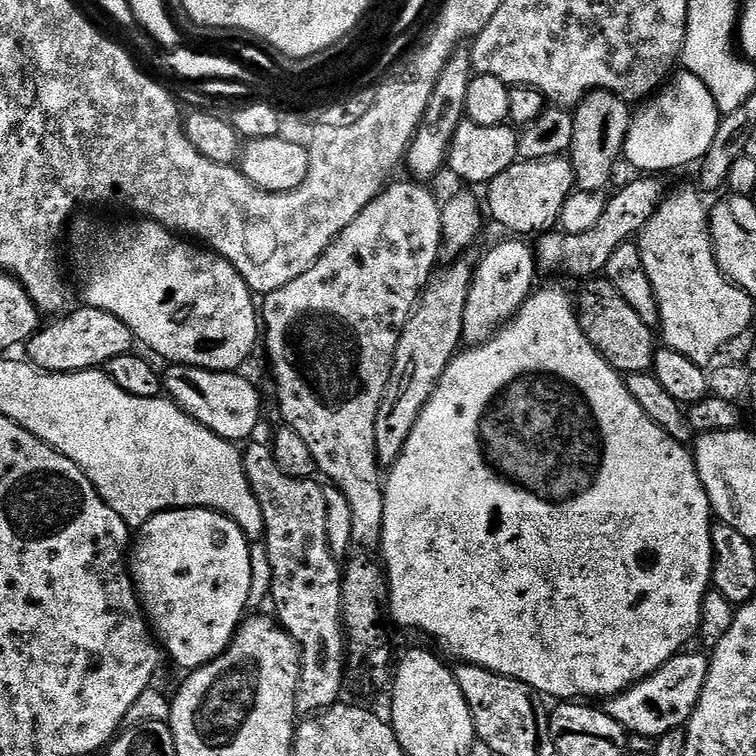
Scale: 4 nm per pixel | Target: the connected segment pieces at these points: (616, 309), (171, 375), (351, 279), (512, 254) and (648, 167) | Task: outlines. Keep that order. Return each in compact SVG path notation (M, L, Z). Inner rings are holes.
M588 278L581 284L584 285L580 288L580 296L578 292L580 325L598 354L602 354L602 358L606 358L606 362L610 362L610 366L618 373L651 372L652 359L658 347L653 329L648 328L646 322L638 318L638 314L634 314L626 298L614 290L608 279Z
M168 364L165 369L162 372L162 388L167 399L178 405L190 418L194 418L199 424L206 426L206 430L218 434L224 440L244 442L255 437L252 435L260 424L260 392L246 377L240 376L244 374L239 371L215 372L189 364Z
M420 182L412 184L389 183L380 195L374 197L369 204L336 236L336 241L325 250L306 274L294 278L286 286L278 290L267 293L263 297L262 304L262 344L268 347L268 360L272 363L272 376L276 379L276 400L280 403L280 412L284 415L283 423L287 427L297 432L312 455L312 462L318 469L319 475L324 475L329 485L336 487L345 495L350 504L350 511L353 515L353 536L352 543L357 549L372 550L380 543L382 538L382 514L384 513L384 494L382 491L382 468L376 463L376 435L374 426L378 418L378 406L382 402L382 394L386 390L386 382L392 373L392 363L396 360L398 342L404 328L408 325L408 320L412 316L412 311L416 309L416 304L420 301L420 294L428 281L432 279L441 263L440 252L444 235L442 234L442 204L434 193Z
M504 238L501 244L496 244L484 257L480 264L475 265L472 274L470 294L466 294L466 314L462 314L464 327L463 343L468 346L483 344L495 336L516 311L528 300L530 293L537 287L538 269L536 253L528 248L523 239Z
M683 70L677 71L659 91L633 111L623 159L629 160L640 174L664 174L660 172L695 165L712 149L721 119L714 94L706 90L702 78L694 78L694 74Z

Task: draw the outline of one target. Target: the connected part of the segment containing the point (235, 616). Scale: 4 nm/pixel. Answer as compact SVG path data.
M172 508L169 512L159 512L157 516L151 516L135 533L134 563L131 565L130 575L136 585L143 611L162 641L163 651L167 655L169 652L173 662L178 667L184 668L183 670L201 668L202 665L209 664L211 660L221 656L228 649L228 643L232 640L236 629L239 628L241 620L245 619L244 607L247 606L248 599L252 596L252 552L248 547L250 547L248 537L231 518L223 516L220 512L211 512L208 508Z

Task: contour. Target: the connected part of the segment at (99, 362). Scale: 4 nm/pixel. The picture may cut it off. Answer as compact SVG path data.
M73 307L67 314L55 319L58 321L54 324L45 323L26 341L26 359L29 364L42 372L91 372L103 369L110 362L110 358L125 356L127 352L133 351L134 337L130 326L126 326L122 318L106 310L79 307Z

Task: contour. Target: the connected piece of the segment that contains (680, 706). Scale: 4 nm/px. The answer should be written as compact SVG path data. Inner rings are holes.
M688 650L681 651L679 656L669 658L654 674L639 680L636 684L631 684L625 692L619 692L618 695L611 697L606 704L610 718L614 718L614 722L618 722L625 732L632 736L658 738L675 728L684 728L688 719L692 717L692 711L698 706L708 677L709 657L703 651L697 651L692 653L688 653Z

